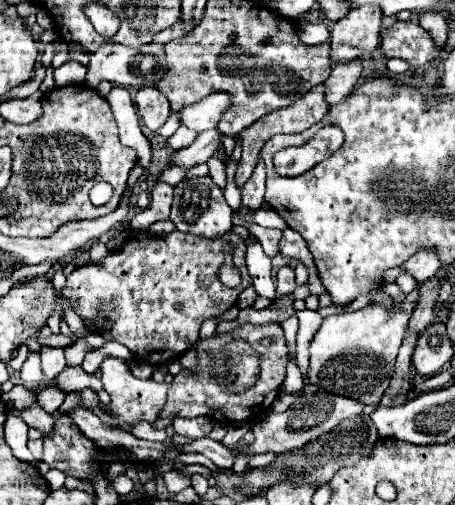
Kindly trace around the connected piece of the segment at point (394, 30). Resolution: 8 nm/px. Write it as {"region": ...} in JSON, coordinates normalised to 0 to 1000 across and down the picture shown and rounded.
{"region":[[[866,44],[835,63],[835,95],[848,115],[888,115],[905,135],[945,127],[963,103],[945,67],[914,44]]]}

